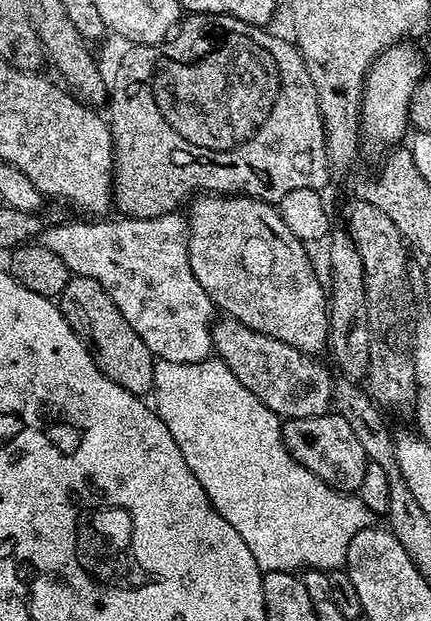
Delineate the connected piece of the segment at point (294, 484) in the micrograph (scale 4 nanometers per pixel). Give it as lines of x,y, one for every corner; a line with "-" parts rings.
210,356
204,362
191,364
154,361
151,402
163,424
167,424
167,432
175,436
175,444
179,444
179,452
183,452
187,468
195,472
195,480
203,484
203,492
207,492
219,516
243,536
243,544
251,548
251,556
255,556
255,564
261,571
342,569
351,540
374,525
375,516
361,497
353,492
333,490
289,455
281,439
282,419
271,412
263,400
247,392
247,388
235,380
235,372
220,358

